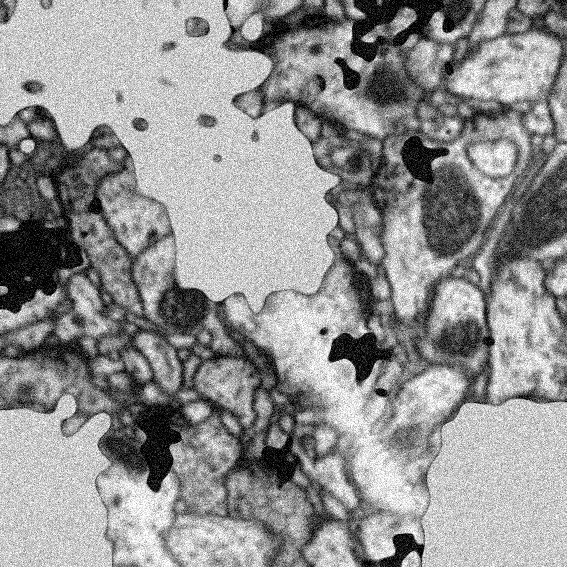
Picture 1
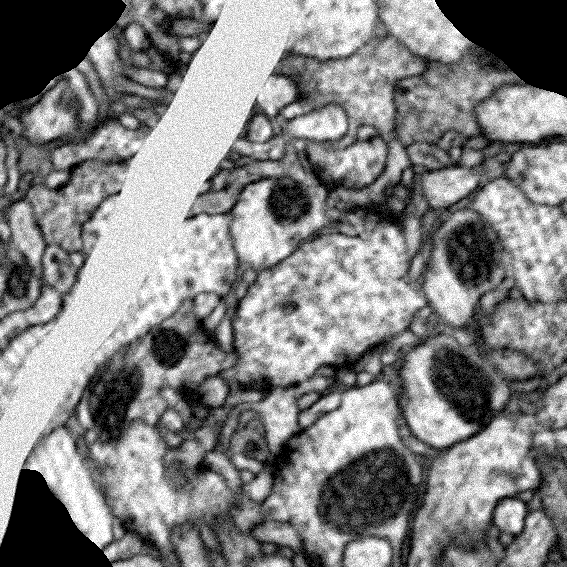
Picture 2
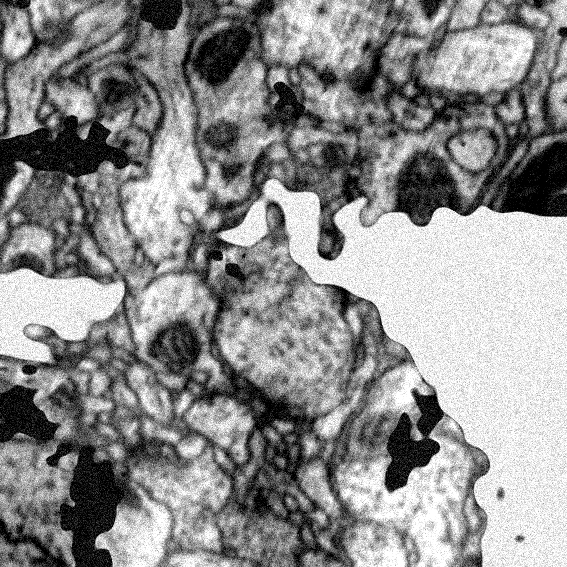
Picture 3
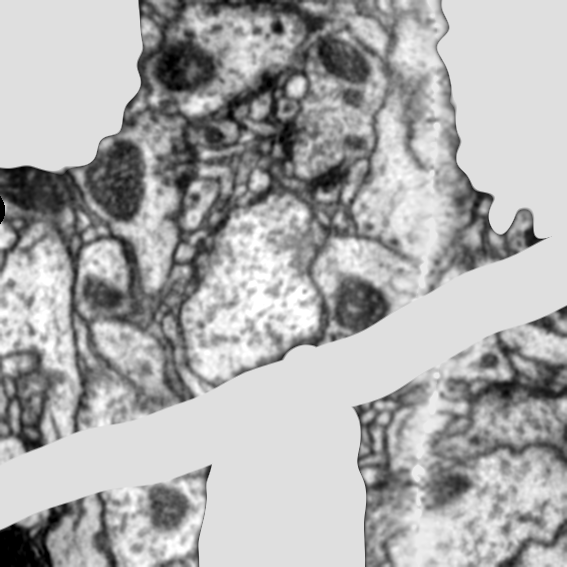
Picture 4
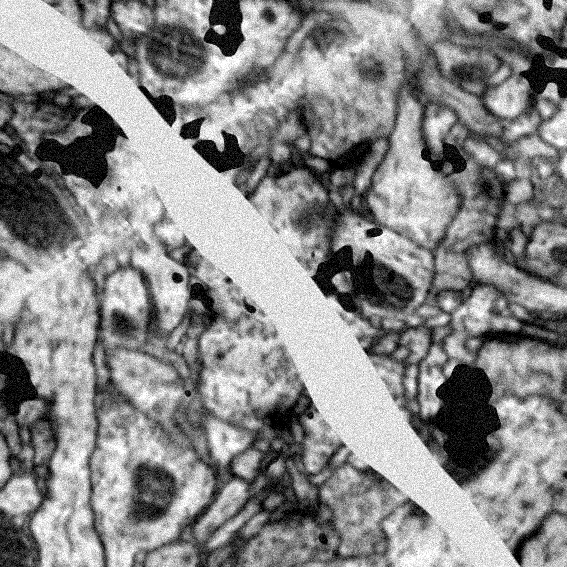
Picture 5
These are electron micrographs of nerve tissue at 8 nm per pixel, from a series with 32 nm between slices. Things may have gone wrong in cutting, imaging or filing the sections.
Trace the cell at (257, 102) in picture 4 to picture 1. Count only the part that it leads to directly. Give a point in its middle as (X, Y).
(308, 126)

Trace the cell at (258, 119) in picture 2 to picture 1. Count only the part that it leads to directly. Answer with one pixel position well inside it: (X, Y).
(107, 346)

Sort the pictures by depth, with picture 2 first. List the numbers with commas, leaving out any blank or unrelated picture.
2, 3, 1, 4, 5

